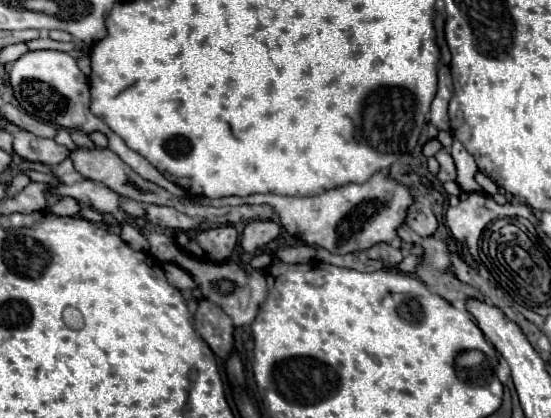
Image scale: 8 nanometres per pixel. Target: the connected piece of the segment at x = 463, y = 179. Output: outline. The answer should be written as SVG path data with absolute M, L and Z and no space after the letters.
M454 139L452 143L452 157L454 157L454 163L456 163L456 169L458 169L458 179L456 183L462 187L464 193L478 193L482 191L482 187L476 183L476 161L474 157L462 147L462 143L458 139Z

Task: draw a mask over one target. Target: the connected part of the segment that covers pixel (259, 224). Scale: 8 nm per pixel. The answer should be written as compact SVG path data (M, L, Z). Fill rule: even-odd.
M250 221L242 233L242 247L248 253L254 253L258 247L264 247L272 239L276 239L280 227L274 221Z

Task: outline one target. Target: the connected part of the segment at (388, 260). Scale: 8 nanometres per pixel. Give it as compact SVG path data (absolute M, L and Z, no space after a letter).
M374 245L366 253L368 253L370 259L382 259L390 267L394 267L394 265L398 265L402 261L402 253L398 249L388 247L388 245Z

